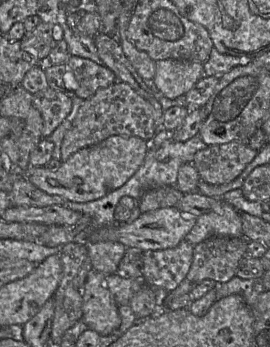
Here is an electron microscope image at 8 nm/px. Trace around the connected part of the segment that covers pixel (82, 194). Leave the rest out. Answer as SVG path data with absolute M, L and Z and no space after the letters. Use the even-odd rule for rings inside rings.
M111 136L99 144L75 152L55 170L30 165L22 176L50 195L79 203L97 200L121 187L139 169L149 143L136 136Z

